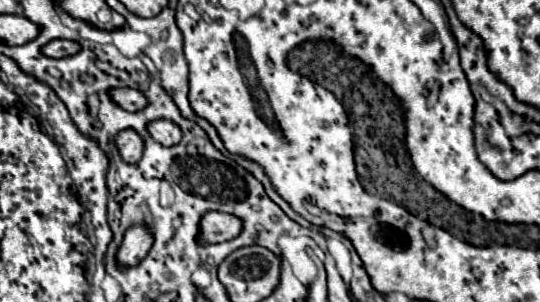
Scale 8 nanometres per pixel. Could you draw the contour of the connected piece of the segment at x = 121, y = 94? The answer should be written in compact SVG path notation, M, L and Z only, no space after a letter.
M114 88L114 90L110 90L110 100L114 100L120 108L124 108L128 112L138 112L146 106L144 94L134 88Z

